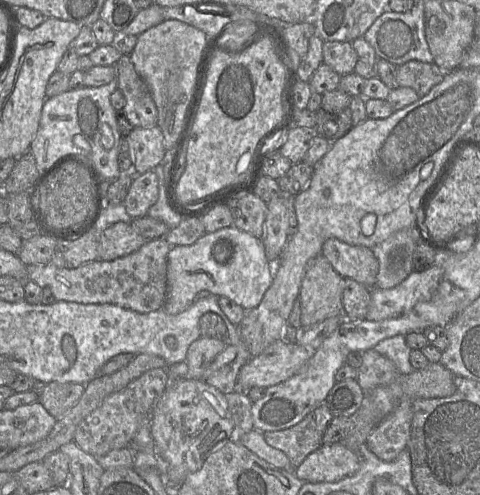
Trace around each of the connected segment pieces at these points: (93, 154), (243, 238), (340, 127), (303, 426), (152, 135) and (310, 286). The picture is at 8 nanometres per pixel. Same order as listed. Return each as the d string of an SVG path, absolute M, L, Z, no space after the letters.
M117 78L100 87L70 89L46 98L39 128L30 145L38 171L51 166L64 156L76 156L96 169L104 181L115 181L119 175L118 154L121 134L118 129L116 110L110 97L118 88Z
M234 226L206 233L191 245L172 246L167 260L167 295L161 309L178 314L195 302L195 296L207 290L225 296L246 311L257 307L272 284L274 266L268 261L261 239Z
M339 88L323 93L321 104L317 110L317 123L313 133L330 142L344 136L353 126L352 98Z
M324 402L295 426L280 431L267 431L263 436L268 445L286 454L290 469L295 470L309 454L323 445L323 435L332 418Z
M158 126L134 128L127 139L138 174L159 169L165 161L164 136Z
M319 254L307 267L300 287L301 325L309 328L329 317L342 316L344 278Z

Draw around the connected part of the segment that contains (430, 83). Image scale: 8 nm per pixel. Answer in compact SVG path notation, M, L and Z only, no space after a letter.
M411 60L397 66L396 81L398 86L413 88L423 97L443 80L445 74L434 62Z

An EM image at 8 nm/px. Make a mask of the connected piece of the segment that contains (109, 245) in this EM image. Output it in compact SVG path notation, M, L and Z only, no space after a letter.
M117 222L107 226L100 235L97 260L114 260L139 249L146 242L131 223Z

